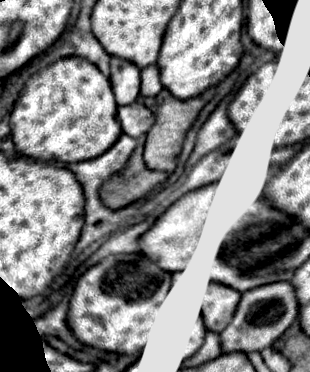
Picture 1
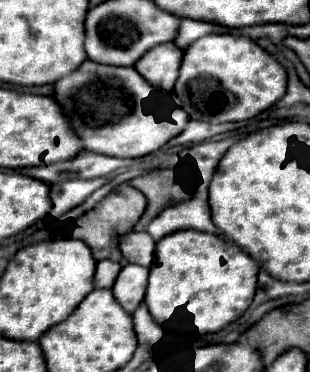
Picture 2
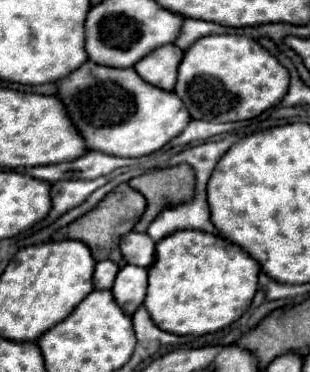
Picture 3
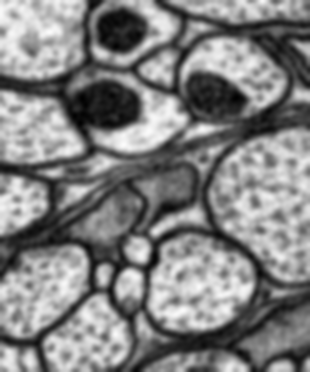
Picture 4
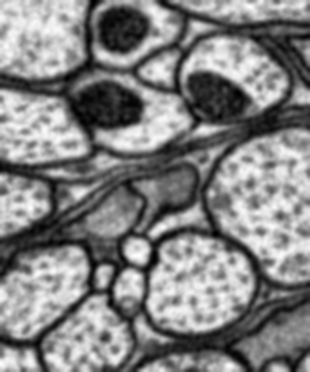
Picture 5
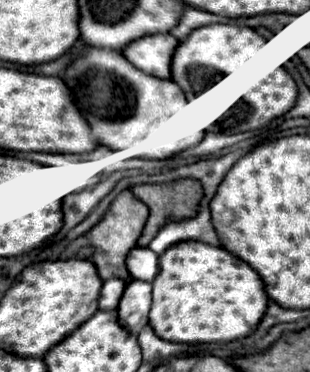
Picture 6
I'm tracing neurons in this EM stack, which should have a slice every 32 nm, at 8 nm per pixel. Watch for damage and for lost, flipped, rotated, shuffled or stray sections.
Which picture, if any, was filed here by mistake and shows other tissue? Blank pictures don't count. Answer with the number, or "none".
none

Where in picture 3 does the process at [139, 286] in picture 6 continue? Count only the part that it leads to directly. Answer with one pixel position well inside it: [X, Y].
[130, 291]

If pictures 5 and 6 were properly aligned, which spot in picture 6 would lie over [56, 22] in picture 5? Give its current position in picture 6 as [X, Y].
[46, 3]

